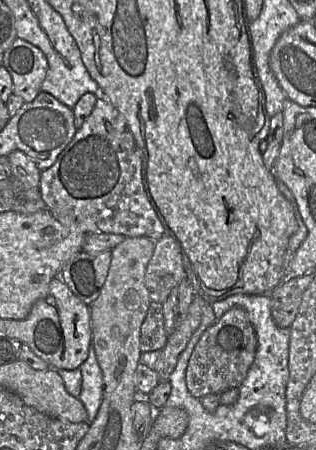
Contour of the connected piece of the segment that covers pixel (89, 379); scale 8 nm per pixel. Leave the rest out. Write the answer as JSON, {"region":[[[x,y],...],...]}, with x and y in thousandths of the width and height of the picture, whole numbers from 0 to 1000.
{"region":[[[291,762],[278,793],[250,820],[259,831],[259,860],[247,887],[275,916],[275,938],[288,942],[307,924],[326,882],[326,833]]]}

